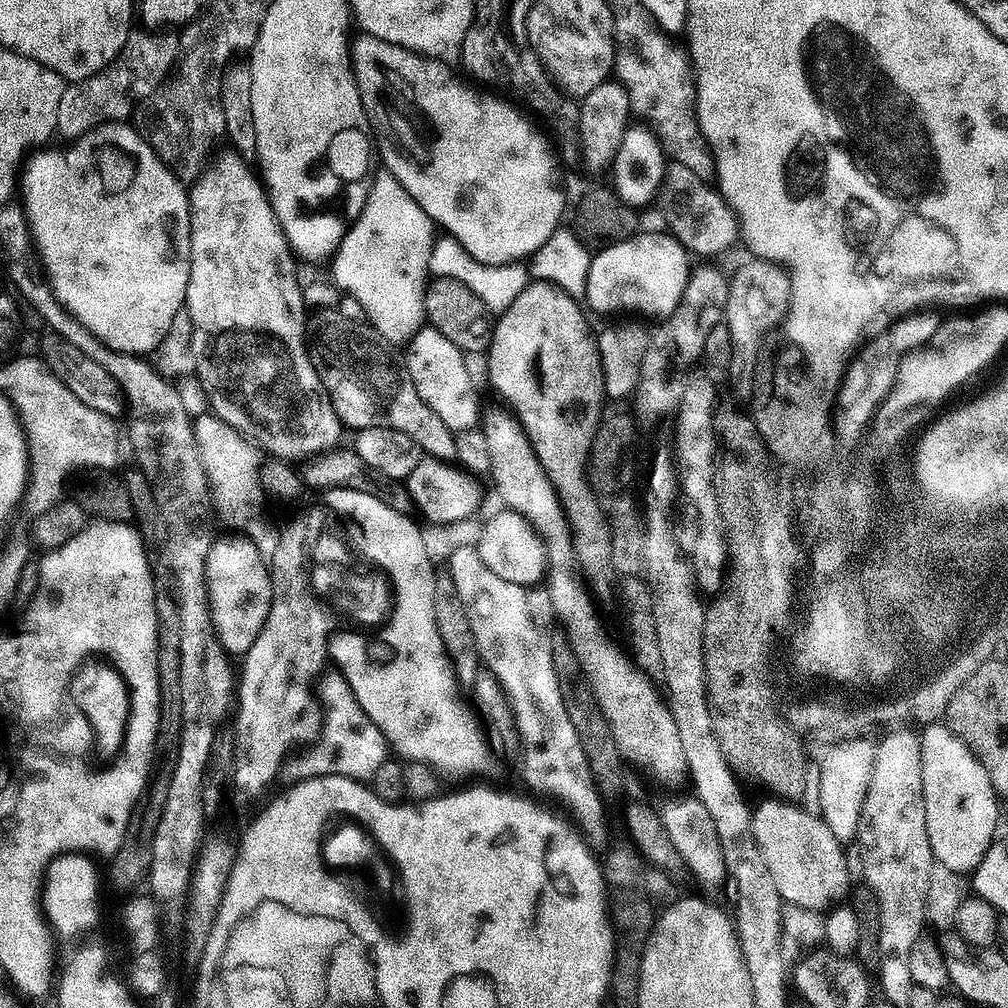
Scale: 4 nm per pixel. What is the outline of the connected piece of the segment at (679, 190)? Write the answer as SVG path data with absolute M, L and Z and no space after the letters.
M672 162L665 167L658 203L664 215L663 226L693 257L716 256L738 240L736 215L715 187L700 180L694 170Z

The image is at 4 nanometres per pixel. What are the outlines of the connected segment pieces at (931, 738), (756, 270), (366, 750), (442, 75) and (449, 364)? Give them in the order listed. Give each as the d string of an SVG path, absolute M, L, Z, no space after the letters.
M946 726L926 727L922 798L926 806L926 830L935 863L961 874L975 872L987 848L994 842L992 824L1000 820L1001 801L994 798L990 778L984 776L982 764Z
M748 258L745 264L730 272L722 323L730 330L730 342L734 342L734 354L730 354L730 366L726 370L726 376L732 379L734 395L747 397L751 393L756 383L756 362L766 344L764 335L771 328L779 329L783 325L791 300L788 273L779 265L768 260Z
M330 670L330 673L327 674L323 673L318 680L317 686L316 686L316 696L319 701L322 701L322 707L321 707L321 726L320 726L320 733L316 740L314 740L310 745L307 745L305 749L302 751L303 754L300 754L298 756L291 755L283 764L282 766L282 776L285 776L285 781L288 782L295 782L298 780L305 780L308 777L316 777L316 776L329 776L330 774L338 774L339 776L350 776L354 777L359 780L368 780L371 779L371 776L373 773L376 772L378 766L381 765L381 763L384 761L384 759L387 759L388 756L388 747L384 740L384 735L378 730L376 726L374 726L373 722L370 721L369 716L366 714L364 710L362 710L362 706L358 705L358 700L356 698L356 695L352 690L350 690L349 683L346 682L343 675L341 675L339 672L335 670Z
M361 31L359 35L360 37L357 40L355 37L350 44L352 73L354 82L358 86L358 94L362 98L362 106L368 119L371 135L374 137L374 148L378 153L379 163L381 160L380 164L402 184L403 190L406 190L406 193L418 202L418 206L429 215L435 227L453 236L464 247L466 254L478 258L478 262L514 264L531 257L532 253L536 252L557 228L561 227L563 220L560 219L564 216L564 188L560 185L560 168L556 165L556 156L552 153L551 146L548 145L549 137L547 135L544 137L527 120L529 117L515 103L491 91L481 90L469 83L467 79L459 80L452 73L453 69L449 65L429 56L419 56L409 48L402 48L394 42L386 42L382 38L371 36L366 31Z
M423 326L417 330L412 340L408 341L402 359L410 374L410 382L414 382L414 390L418 390L418 398L446 422L453 434L466 428L477 427L482 420L480 398L476 394L476 384L472 381L472 372L468 369L465 353L450 342L450 338L438 334L431 326Z

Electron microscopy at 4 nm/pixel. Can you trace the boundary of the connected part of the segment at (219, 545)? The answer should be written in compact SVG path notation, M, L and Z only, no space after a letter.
M228 534L213 539L212 549L208 552L206 558L206 574L204 581L208 587L208 608L212 611L212 624L216 627L216 638L220 641L224 651L229 654L243 654L254 646L254 638L262 630L266 618L270 614L272 605L272 574L269 565L266 563L266 557L256 548L253 540L248 539L243 534Z

